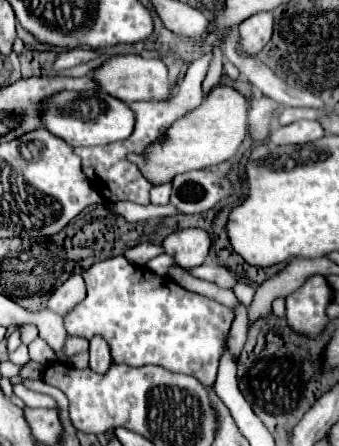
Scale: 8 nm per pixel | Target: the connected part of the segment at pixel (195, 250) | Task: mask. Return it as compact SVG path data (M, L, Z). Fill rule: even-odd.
M184 228L176 230L164 238L162 246L166 254L174 256L176 264L182 268L200 266L210 252L210 236L202 228Z

